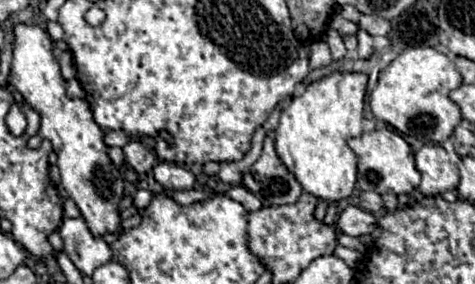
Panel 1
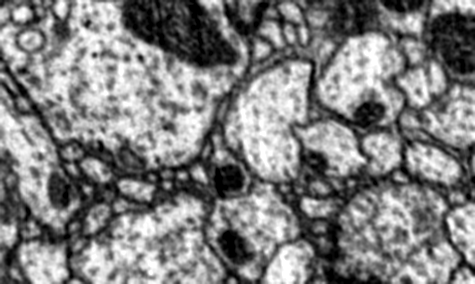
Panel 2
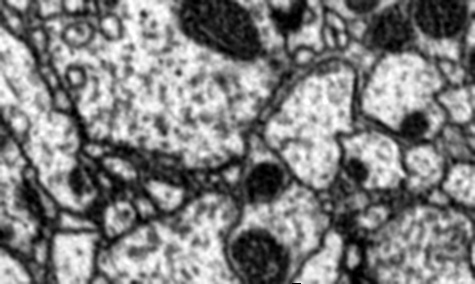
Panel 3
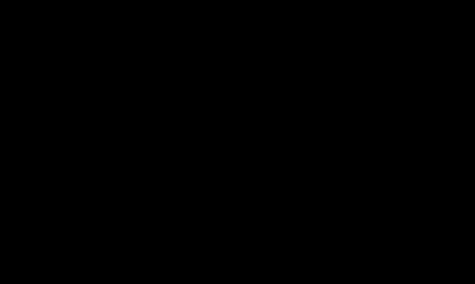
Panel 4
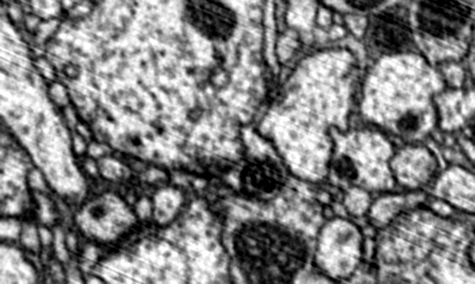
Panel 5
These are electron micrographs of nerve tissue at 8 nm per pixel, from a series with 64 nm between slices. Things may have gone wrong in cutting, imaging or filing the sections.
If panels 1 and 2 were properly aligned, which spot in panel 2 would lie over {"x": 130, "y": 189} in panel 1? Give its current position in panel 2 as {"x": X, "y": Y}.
{"x": 91, "y": 203}

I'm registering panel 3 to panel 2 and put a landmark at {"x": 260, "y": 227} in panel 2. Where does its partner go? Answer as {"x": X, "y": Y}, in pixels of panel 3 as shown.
{"x": 287, "y": 238}

